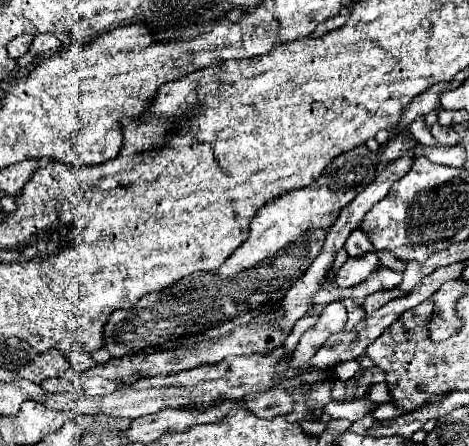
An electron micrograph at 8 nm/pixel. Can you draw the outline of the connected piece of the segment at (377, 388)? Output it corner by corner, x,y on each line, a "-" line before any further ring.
385,382
373,384
373,386
369,388
369,392
365,394
365,398
367,398
367,400
373,400
373,402
389,402
389,392
387,392
387,388
385,388

